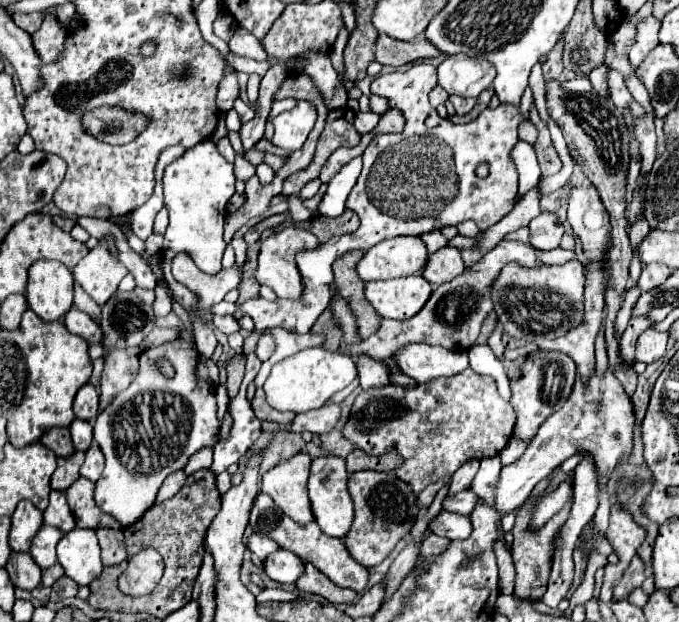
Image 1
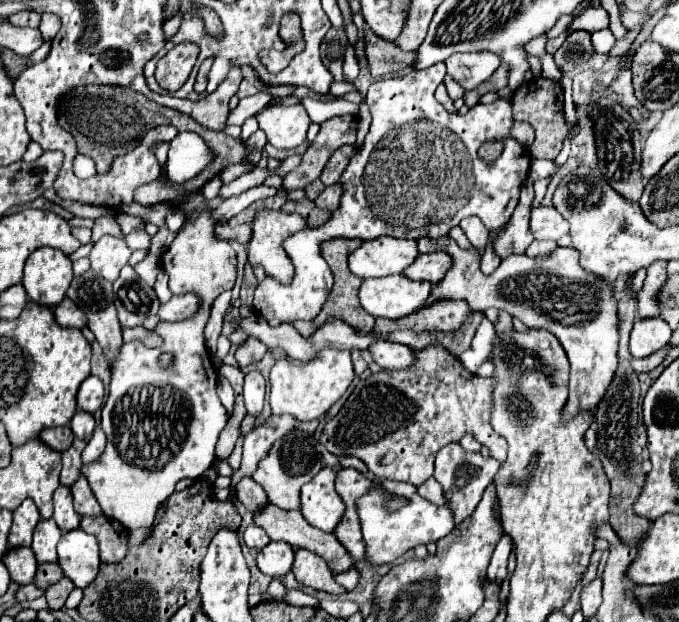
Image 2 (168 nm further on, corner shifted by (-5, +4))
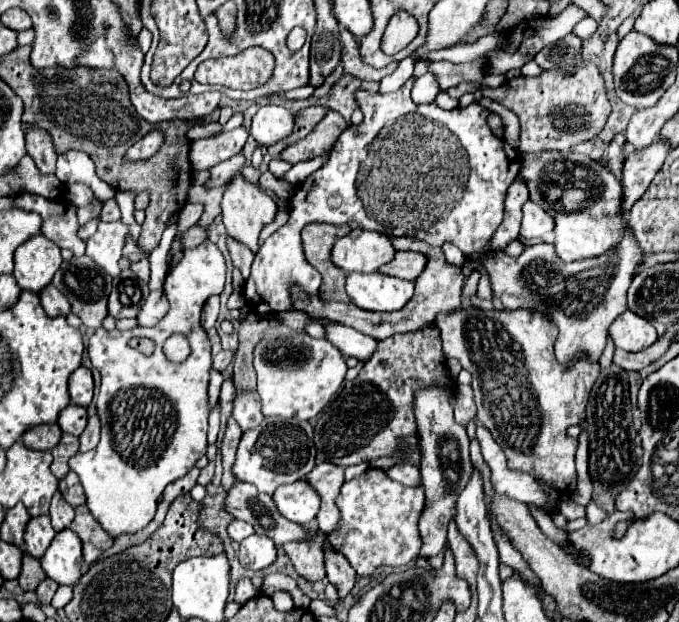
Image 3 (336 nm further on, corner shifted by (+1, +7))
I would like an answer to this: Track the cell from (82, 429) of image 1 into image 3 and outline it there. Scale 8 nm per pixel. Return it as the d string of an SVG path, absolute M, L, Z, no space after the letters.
M66 406L62 412L60 412L60 418L58 418L58 424L62 428L62 432L66 434L74 434L74 436L80 436L86 428L86 422L88 422L88 414L86 414L86 408L82 406Z

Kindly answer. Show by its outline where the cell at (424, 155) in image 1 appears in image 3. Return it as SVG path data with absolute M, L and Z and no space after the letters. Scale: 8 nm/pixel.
M412 76L402 90L392 94L378 94L362 88L356 90L356 100L364 114L362 124L348 126L336 140L328 162L294 190L294 196L290 198L290 220L264 240L254 258L252 274L244 284L244 298L256 314L268 316L290 310L294 306L294 298L290 298L290 290L294 286L302 286L306 294L318 292L322 276L306 262L300 240L302 228L312 222L334 226L348 224L352 228L374 230L386 236L414 236L432 246L442 246L450 240L466 256L488 244L502 222L506 190L520 172L522 154L504 138L492 134L486 122L490 110L478 102L454 110L442 110L436 104L412 102L410 92L414 80L416 78Z

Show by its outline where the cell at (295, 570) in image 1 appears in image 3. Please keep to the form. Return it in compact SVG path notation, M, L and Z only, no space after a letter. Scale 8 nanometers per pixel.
M252 534L240 544L238 558L246 570L258 572L274 564L274 560L278 558L278 548L274 546L274 542L270 542L268 536Z

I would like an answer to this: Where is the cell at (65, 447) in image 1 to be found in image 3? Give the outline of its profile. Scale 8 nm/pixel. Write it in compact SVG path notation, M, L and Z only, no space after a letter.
M42 424L30 428L22 436L22 442L32 450L52 450L60 442L60 438L62 438L62 430L58 424Z

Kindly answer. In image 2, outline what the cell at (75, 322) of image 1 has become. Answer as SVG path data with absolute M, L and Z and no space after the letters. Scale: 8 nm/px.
M64 297L64 301L60 301L56 307L54 307L54 317L56 321L62 325L62 327L84 327L86 325L86 317L84 313L68 299Z

